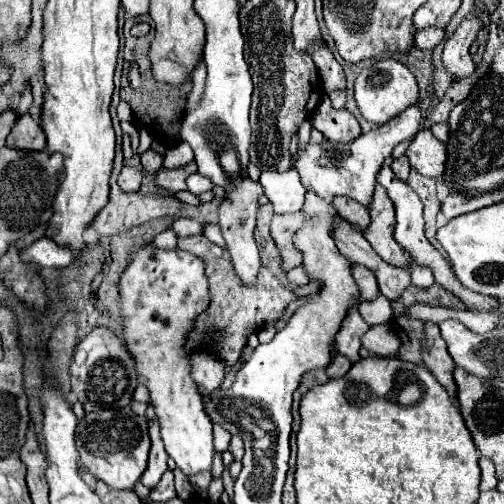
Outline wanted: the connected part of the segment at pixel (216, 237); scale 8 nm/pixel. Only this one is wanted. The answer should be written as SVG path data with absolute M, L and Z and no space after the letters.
M205 224L204 225L204 235L208 240L217 244L218 246L222 248L226 247L218 225Z

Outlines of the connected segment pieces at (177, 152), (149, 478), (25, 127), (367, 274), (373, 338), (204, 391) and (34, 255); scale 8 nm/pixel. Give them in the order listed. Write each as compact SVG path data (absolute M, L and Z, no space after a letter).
M180 141L176 143L174 147L170 147L164 155L164 167L182 167L182 165L188 165L194 161L194 151L188 143Z
M154 417L150 421L150 439L152 439L152 447L150 447L150 459L148 459L148 467L142 475L142 483L150 489L156 487L156 483L160 481L160 477L164 475L164 471L168 469L166 461L168 461L168 455L164 451L164 443L160 439L160 427L158 427L158 417Z
M22 115L16 127L12 127L12 133L8 135L6 145L16 149L44 149L46 137L38 121L34 121L30 115Z
M354 264L352 267L352 275L362 297L366 301L374 299L380 291L378 291L378 283L376 283L376 276L374 272L370 271L366 267L360 264Z
M390 323L374 325L364 337L362 347L366 347L374 355L398 355L400 353L400 339L392 331Z
M196 353L190 357L190 377L198 387L198 393L202 397L208 397L214 389L218 389L224 381L226 367L220 363L220 359L208 355L208 353Z
M42 237L42 239L34 241L30 247L26 247L22 259L24 261L30 259L30 261L38 263L40 267L52 267L52 269L64 269L78 261L78 257L72 253L72 249L68 245L58 245L50 237Z

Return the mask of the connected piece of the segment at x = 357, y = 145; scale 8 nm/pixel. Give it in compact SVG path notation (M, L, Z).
M416 103L404 109L404 113L396 115L386 125L380 125L378 129L366 135L360 135L352 143L336 143L336 145L328 141L320 145L308 143L304 153L296 153L296 161L292 163L292 167L300 171L304 187L312 187L318 193L318 197L330 201L336 195L344 195L368 207L372 201L372 193L376 187L376 177L380 173L380 167L392 155L392 149L398 143L412 139L420 131L420 127L422 127L422 111L420 111L420 103Z

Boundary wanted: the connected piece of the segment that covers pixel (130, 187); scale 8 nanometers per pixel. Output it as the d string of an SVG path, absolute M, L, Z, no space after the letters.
M124 167L120 177L118 177L118 185L120 189L132 193L132 191L138 191L140 189L140 181L142 181L142 173L134 167Z

